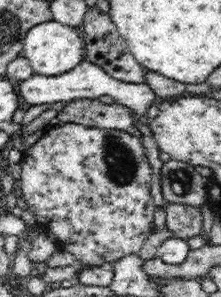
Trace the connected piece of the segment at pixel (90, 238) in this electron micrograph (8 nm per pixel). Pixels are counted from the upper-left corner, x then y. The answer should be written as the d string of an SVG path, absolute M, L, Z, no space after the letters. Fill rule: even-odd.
M68 122L63 126L48 127L44 130L42 136L22 154L20 181L21 183L17 187L16 192L18 196L24 198L25 210L30 208L31 212L35 214L40 231L50 233L56 237L56 243L58 242L59 248L73 254L77 262L82 264L82 266L95 265L105 267L107 264L112 264L122 259L123 256L138 255L144 241L153 233L152 222L156 206L150 193L150 190L152 190L152 165L148 161L146 150L144 145L142 145L142 138L139 136L122 130L89 128L74 122Z

